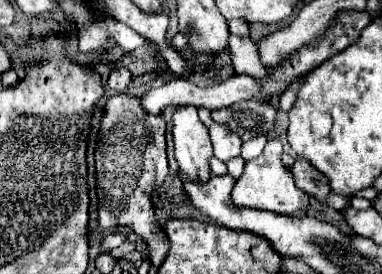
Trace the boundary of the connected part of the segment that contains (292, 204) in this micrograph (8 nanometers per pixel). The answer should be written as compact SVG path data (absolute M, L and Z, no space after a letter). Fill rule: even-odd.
M278 138L268 140L268 144L264 146L262 154L254 160L248 160L244 166L242 176L236 180L234 188L232 188L232 204L236 208L256 208L256 210L270 210L276 214L286 214L292 216L304 208L308 208L308 200L310 196L300 188L296 188L294 184L294 176L288 168L284 168L282 160L282 142Z

